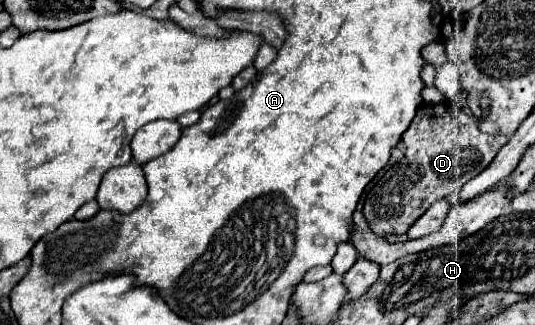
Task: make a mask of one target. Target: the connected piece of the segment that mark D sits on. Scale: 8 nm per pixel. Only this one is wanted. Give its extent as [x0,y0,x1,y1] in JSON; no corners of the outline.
[364,101,508,235]

